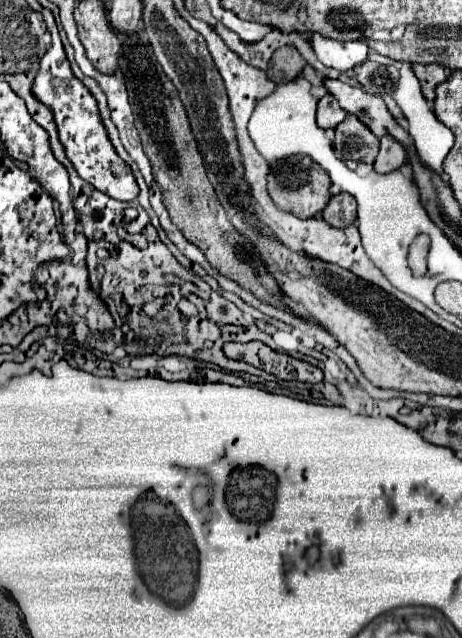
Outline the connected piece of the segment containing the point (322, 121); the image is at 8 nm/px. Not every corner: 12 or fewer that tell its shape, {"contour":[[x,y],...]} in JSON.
{"contour":[[333,95],[319,99],[317,125],[335,129],[347,113]]}

